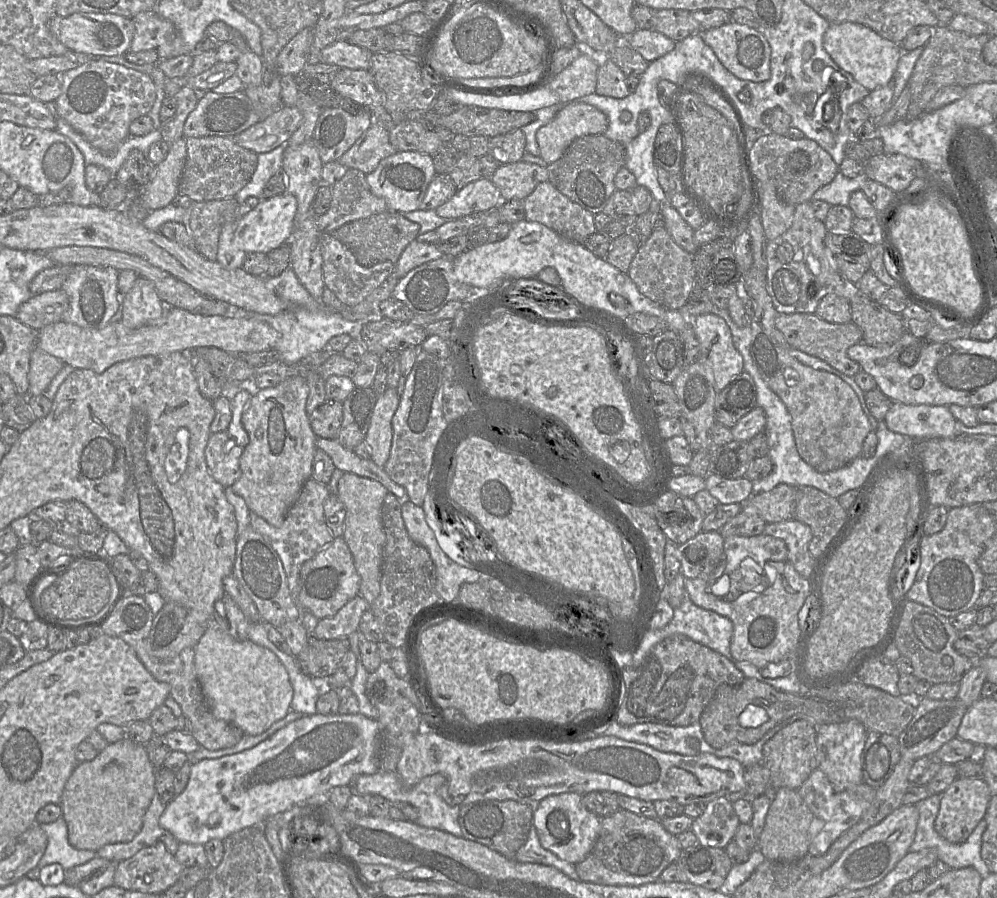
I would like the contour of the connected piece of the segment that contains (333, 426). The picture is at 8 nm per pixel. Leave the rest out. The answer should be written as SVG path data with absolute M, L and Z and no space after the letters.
M326 400L310 416L310 425L317 437L336 439L343 420L343 404Z

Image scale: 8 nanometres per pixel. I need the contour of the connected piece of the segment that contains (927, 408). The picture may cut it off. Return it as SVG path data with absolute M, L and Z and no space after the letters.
M893 402L890 409L888 410L888 412L885 416L884 421L885 421L889 430L896 432L896 433L900 433L902 435L905 435L905 436L907 436L908 439L956 438L956 437L965 437L967 435L976 435L976 434L963 433L963 432L960 432L958 429L956 429L956 426L955 426L956 419L951 414L948 406L934 406L934 405L925 405L925 404L909 405L909 404L904 404L904 403L901 403L901 402Z

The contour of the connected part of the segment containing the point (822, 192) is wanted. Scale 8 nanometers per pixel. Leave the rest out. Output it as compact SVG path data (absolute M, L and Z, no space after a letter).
M839 171L829 184L813 194L812 199L827 202L831 206L848 206L852 193L861 190L867 180L866 174L850 179Z

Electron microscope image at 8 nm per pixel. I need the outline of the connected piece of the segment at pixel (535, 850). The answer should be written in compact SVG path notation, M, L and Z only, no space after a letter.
M533 824L530 828L527 841L517 851L514 859L520 863L535 863L552 866L572 880L580 880L575 869L575 864L561 860L551 851L546 850L541 846L537 831Z

